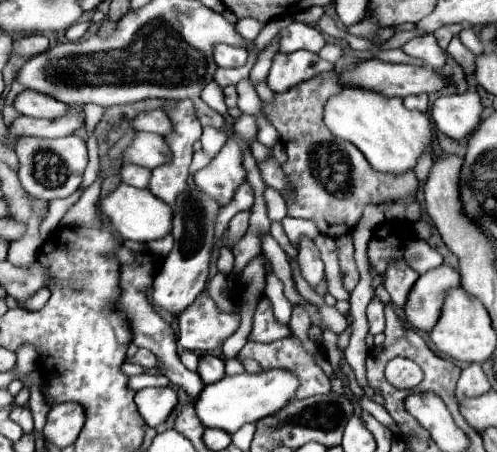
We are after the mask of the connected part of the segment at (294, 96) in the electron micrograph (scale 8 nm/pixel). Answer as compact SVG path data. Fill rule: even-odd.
M329 71L275 95L273 103L263 105L263 115L271 119L271 125L279 131L281 143L287 151L287 161L283 165L283 173L287 175L291 187L289 193L283 195L287 215L313 221L319 233L333 239L347 235L359 223L367 205L387 199L397 201L417 193L417 177L413 171L399 177L375 173L357 147L327 131L323 123L323 109L325 103L337 95L337 91L341 89L333 71Z

